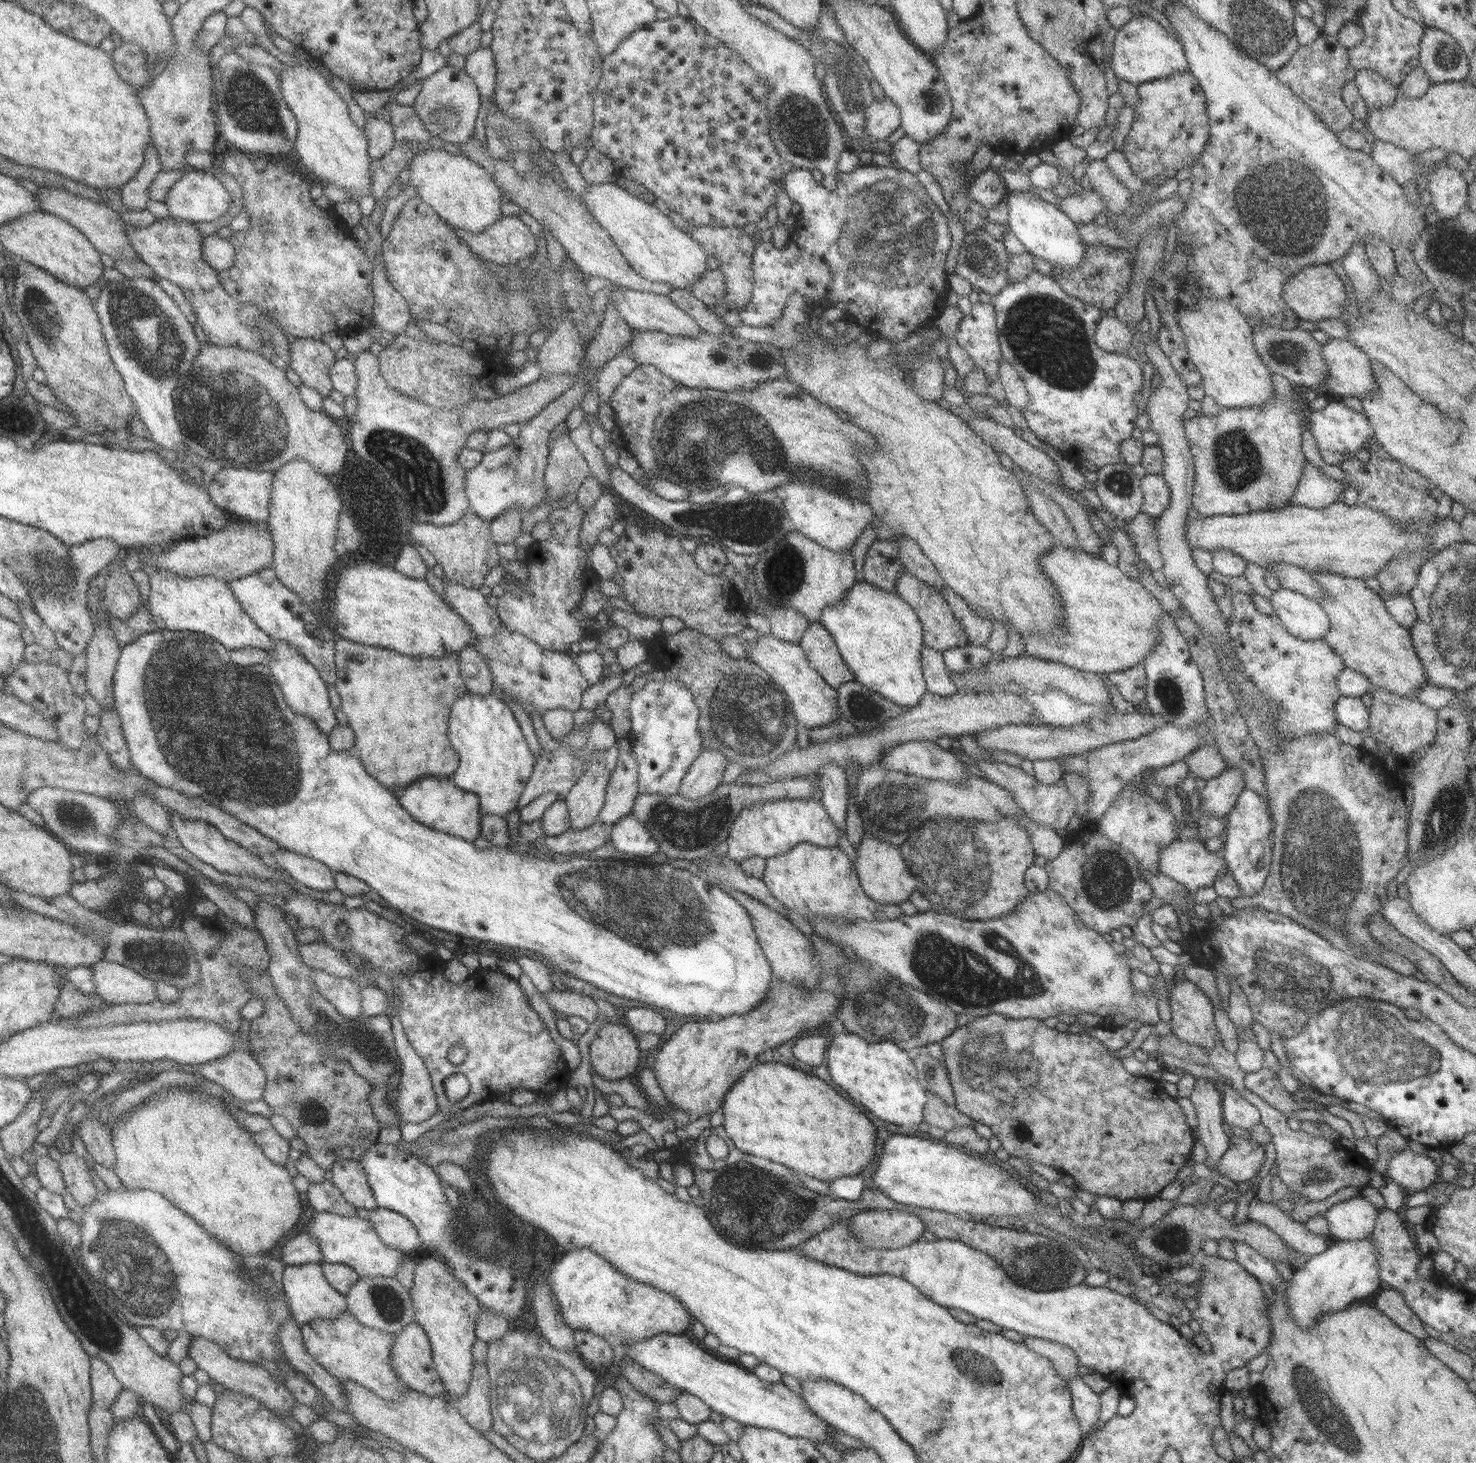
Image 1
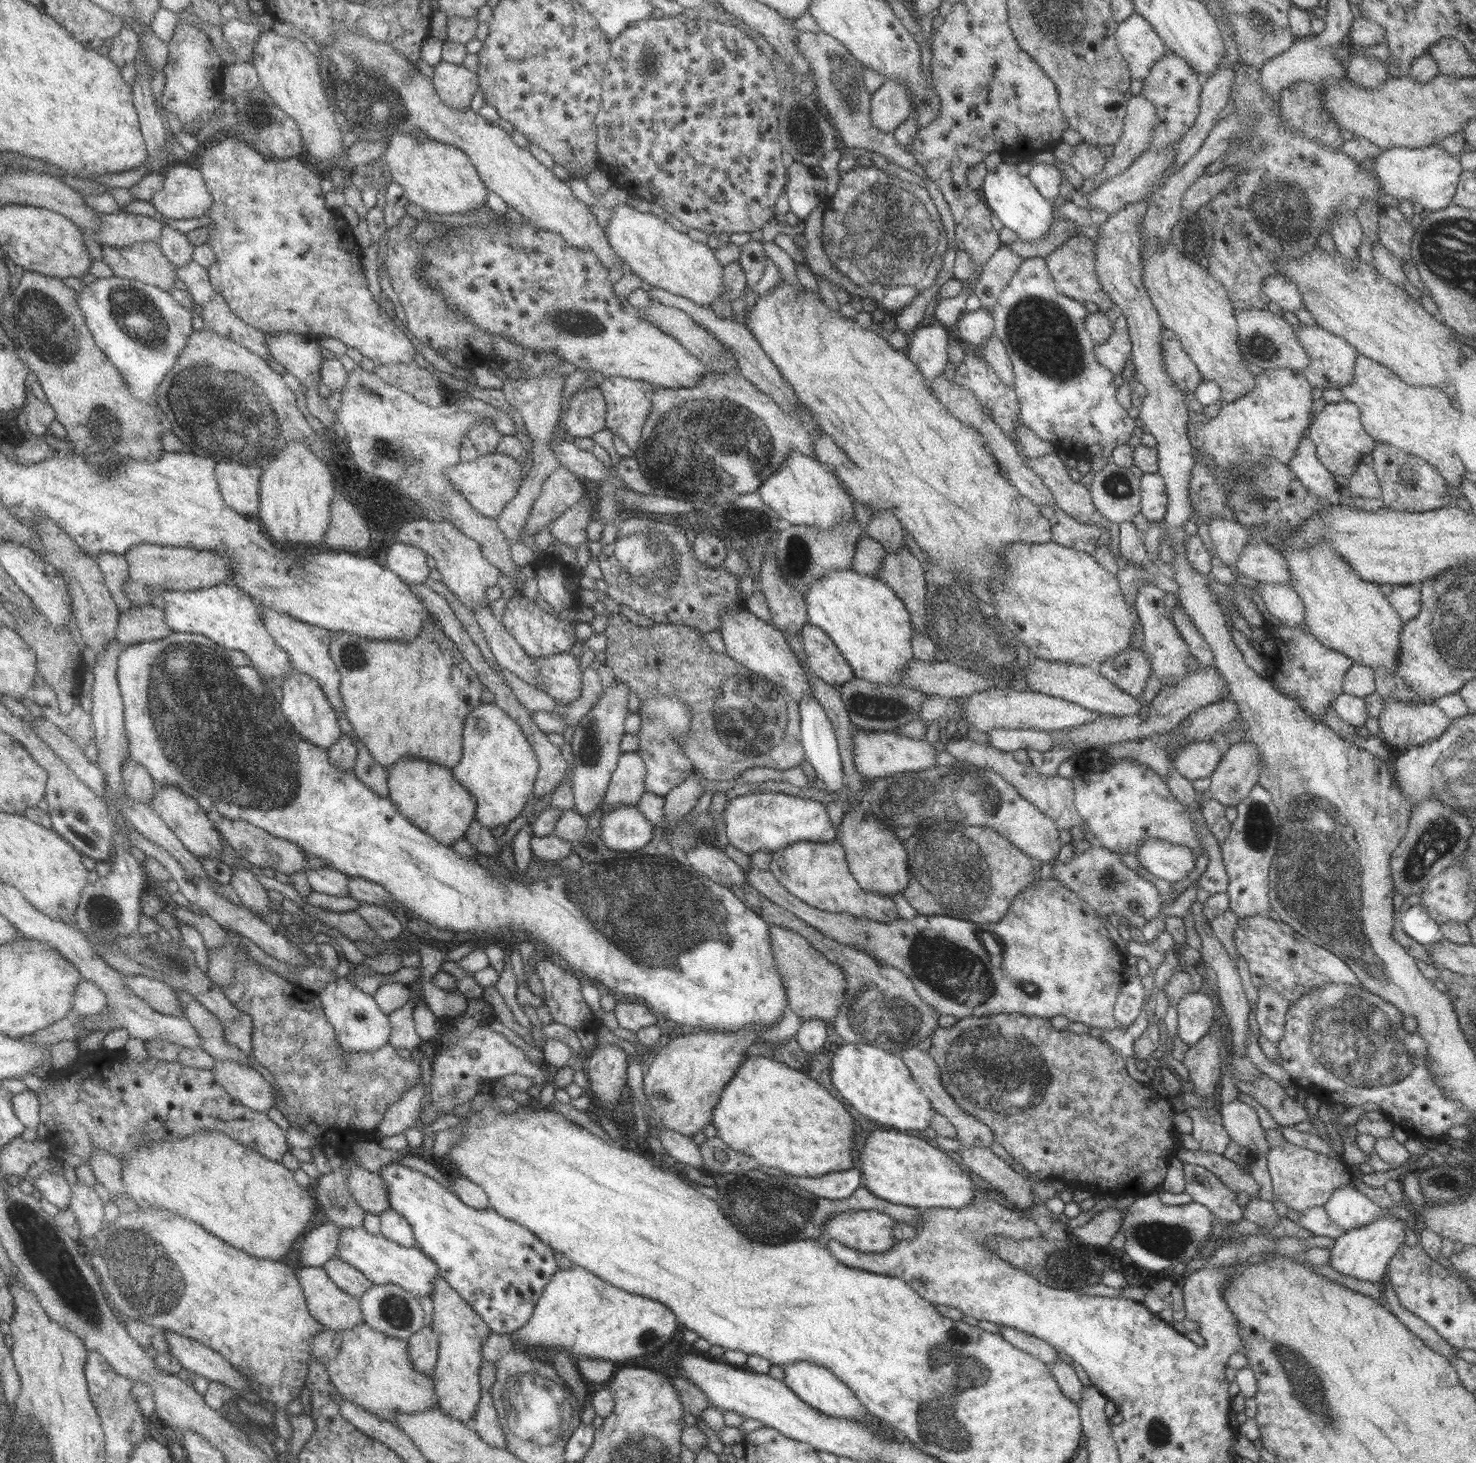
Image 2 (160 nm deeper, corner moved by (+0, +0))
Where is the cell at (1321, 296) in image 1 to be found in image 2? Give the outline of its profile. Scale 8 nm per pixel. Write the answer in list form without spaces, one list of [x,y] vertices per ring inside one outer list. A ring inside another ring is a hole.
[[[1281,275],[1268,276],[1262,287],[1262,293],[1270,301],[1284,309],[1284,311],[1294,313],[1302,308],[1306,308],[1299,294],[1298,287],[1288,277]]]

